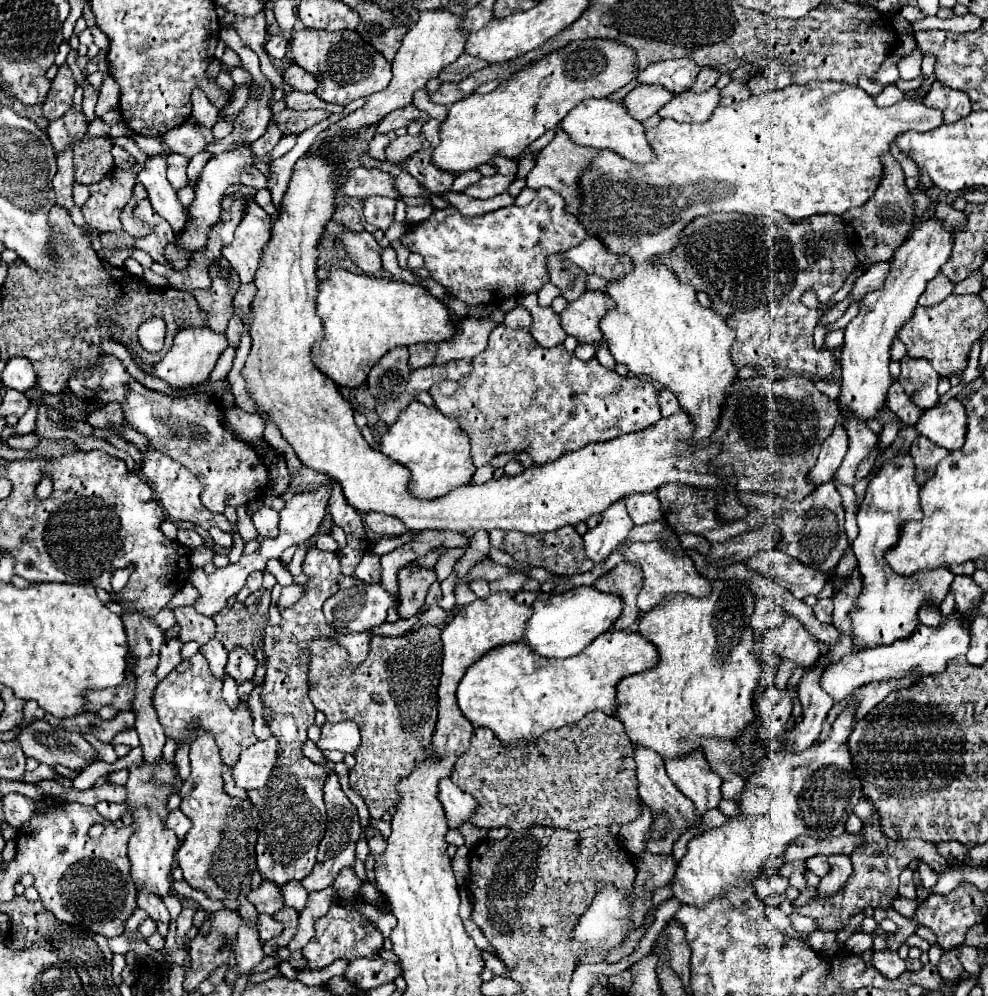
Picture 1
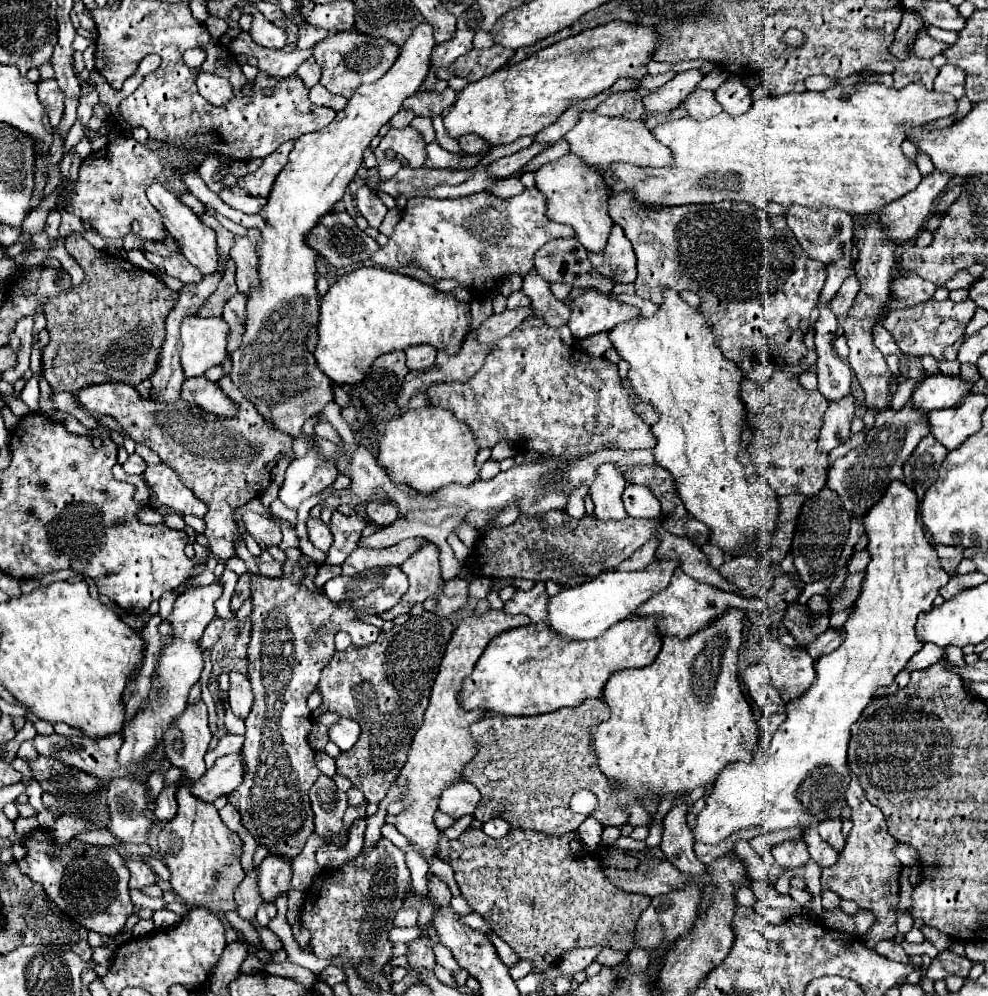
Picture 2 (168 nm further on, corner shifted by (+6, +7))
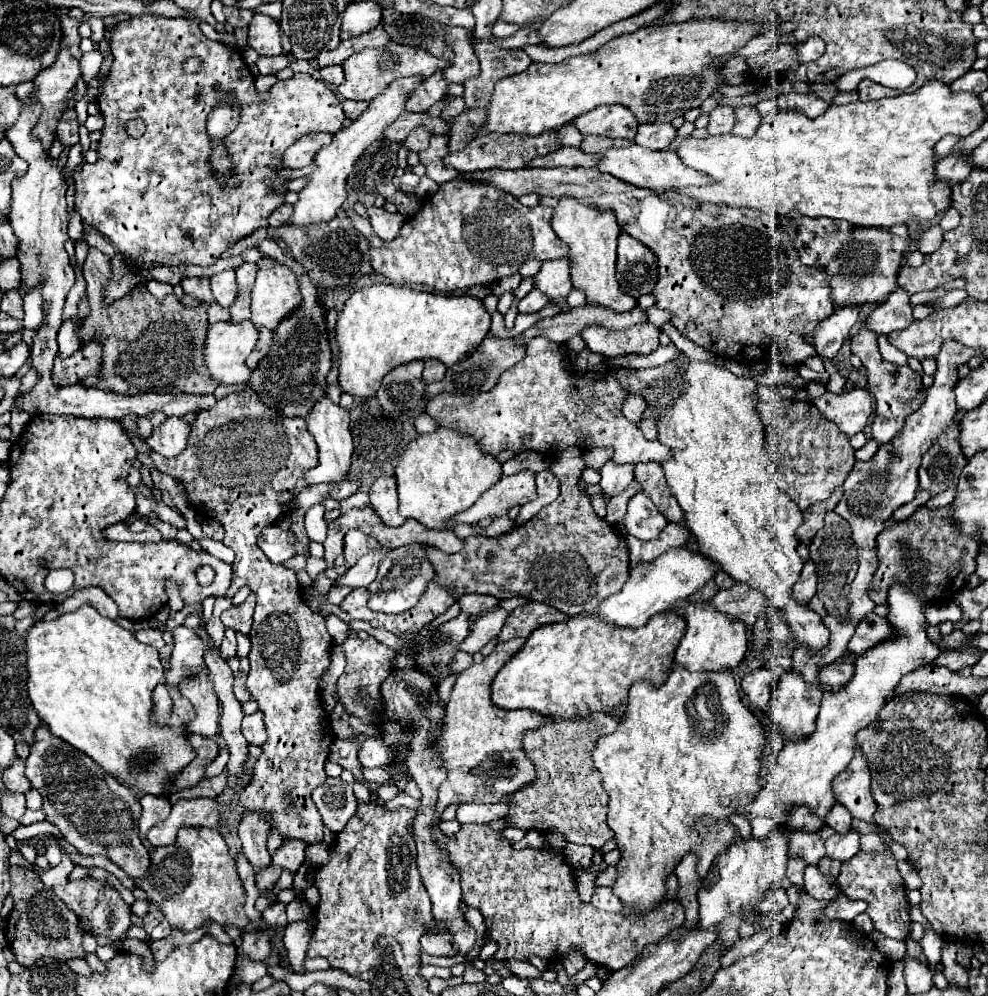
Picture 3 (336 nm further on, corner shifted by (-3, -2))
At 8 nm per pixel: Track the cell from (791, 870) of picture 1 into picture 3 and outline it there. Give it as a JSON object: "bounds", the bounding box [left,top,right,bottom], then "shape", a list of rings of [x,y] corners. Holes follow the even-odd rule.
{"bounds":[789,830,825,864],"shape":[[[795,830],[789,836],[789,854],[801,856],[807,864],[817,864],[825,856],[825,842],[817,832]]]}

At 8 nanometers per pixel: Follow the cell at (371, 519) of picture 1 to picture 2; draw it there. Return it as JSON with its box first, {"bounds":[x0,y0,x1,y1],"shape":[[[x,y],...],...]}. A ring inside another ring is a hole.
{"bounds":[364,501,398,527],"shape":[[[370,501],[364,505],[364,511],[368,521],[372,521],[378,527],[388,527],[398,519],[398,511],[394,509],[394,505],[390,505],[390,501]]]}

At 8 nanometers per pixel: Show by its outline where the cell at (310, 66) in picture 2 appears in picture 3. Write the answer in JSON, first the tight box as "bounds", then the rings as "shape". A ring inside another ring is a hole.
{"bounds":[319,66,345,86],"shape":[[[325,66],[325,68],[321,68],[319,72],[321,72],[321,78],[323,78],[327,84],[331,84],[331,86],[339,86],[339,84],[343,84],[343,80],[345,80],[341,66]]]}

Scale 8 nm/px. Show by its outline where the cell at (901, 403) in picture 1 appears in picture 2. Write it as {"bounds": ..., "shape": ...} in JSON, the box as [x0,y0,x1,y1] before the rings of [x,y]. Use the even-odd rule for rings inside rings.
{"bounds":[910,373,972,413],"shape":[[[940,373],[920,381],[912,391],[910,401],[920,413],[928,413],[932,409],[946,409],[950,405],[956,405],[966,393],[970,393],[970,387],[972,385],[964,383],[960,377],[946,377]]]}

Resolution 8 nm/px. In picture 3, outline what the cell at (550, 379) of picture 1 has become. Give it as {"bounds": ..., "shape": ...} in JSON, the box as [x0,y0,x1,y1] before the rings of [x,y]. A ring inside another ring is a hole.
{"bounds":[427,336,671,464],"shape":[[[537,336],[537,338],[533,338],[531,342],[527,342],[525,348],[527,348],[527,356],[525,356],[519,364],[515,364],[511,370],[505,370],[505,372],[501,374],[501,378],[499,378],[499,382],[495,384],[493,390],[489,390],[489,392],[485,392],[485,394],[479,394],[479,396],[473,396],[473,398],[469,398],[469,396],[459,396],[459,394],[449,394],[449,392],[437,394],[435,398],[429,400],[429,404],[427,404],[427,414],[429,414],[433,420],[437,420],[437,424],[443,426],[443,428],[449,428],[449,430],[455,430],[455,432],[459,432],[459,434],[467,434],[467,436],[477,438],[477,442],[481,442],[483,450],[485,450],[487,454],[491,454],[491,456],[497,456],[497,454],[503,452],[503,450],[511,450],[511,452],[535,450],[535,452],[541,452],[541,454],[557,454],[559,450],[565,450],[567,446],[575,446],[575,448],[579,448],[579,450],[591,450],[591,448],[595,448],[595,446],[601,446],[601,448],[613,448],[613,458],[611,458],[611,460],[615,460],[615,462],[619,462],[619,464],[627,464],[627,462],[637,464],[640,462],[651,462],[651,460],[663,463],[667,458],[671,458],[669,446],[665,446],[665,444],[661,444],[661,442],[649,442],[649,440],[645,440],[645,436],[641,434],[641,430],[637,428],[637,424],[629,422],[629,420],[621,414],[621,406],[623,406],[627,394],[623,394],[623,390],[619,390],[619,382],[615,380],[613,374],[599,376],[599,378],[597,378],[597,376],[591,376],[591,374],[571,374],[571,372],[565,368],[563,356],[561,356],[561,352],[559,352],[559,344],[551,342],[549,338]]]}

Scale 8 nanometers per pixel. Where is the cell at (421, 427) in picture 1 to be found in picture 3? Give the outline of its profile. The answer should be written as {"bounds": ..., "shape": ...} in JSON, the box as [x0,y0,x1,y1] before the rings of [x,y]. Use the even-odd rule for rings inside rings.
{"bounds":[395,428,501,530],"shape":[[[439,428],[433,434],[419,434],[409,444],[395,468],[399,486],[399,514],[413,518],[431,530],[445,530],[447,522],[473,506],[479,496],[501,480],[501,464],[495,456],[483,452],[471,436]]]}

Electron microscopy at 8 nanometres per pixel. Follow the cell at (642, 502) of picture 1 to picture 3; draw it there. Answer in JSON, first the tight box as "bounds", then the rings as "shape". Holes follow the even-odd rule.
{"bounds":[625,494,667,540],"shape":[[[635,494],[629,500],[625,528],[631,536],[639,540],[653,540],[667,526],[667,518],[657,510],[657,506],[647,498],[647,494]]]}

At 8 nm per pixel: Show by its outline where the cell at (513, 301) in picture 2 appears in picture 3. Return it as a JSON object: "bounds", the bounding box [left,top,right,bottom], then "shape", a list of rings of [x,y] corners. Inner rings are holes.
{"bounds":[519,288,551,314],"shape":[[[533,288],[523,300],[519,300],[519,312],[521,314],[533,314],[533,312],[539,312],[541,308],[545,308],[549,302],[551,300],[547,298],[547,294]]]}

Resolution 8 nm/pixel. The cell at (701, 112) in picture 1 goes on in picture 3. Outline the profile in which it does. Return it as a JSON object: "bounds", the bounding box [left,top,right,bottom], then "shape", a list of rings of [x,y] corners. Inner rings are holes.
{"bounds":[709,104,735,134],"shape":[[[719,104],[711,114],[709,114],[709,134],[729,134],[731,128],[735,124],[735,108],[731,106],[725,106],[725,104]]]}

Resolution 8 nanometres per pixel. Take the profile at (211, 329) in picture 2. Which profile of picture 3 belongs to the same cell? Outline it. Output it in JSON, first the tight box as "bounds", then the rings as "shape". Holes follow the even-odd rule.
{"bounds":[205,320,259,384],"shape":[[[251,320],[245,322],[217,322],[209,326],[207,332],[207,342],[205,342],[205,366],[209,368],[209,374],[219,382],[219,384],[237,384],[237,382],[247,382],[251,370],[247,368],[245,360],[247,356],[255,350],[255,344],[259,340],[259,330]]]}

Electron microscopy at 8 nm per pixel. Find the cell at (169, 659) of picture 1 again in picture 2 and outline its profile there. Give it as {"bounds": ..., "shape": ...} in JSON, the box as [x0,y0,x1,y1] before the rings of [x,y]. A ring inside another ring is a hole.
{"bounds":[158,591,178,621],"shape":[[[176,591],[164,593],[164,595],[160,597],[160,611],[158,611],[158,615],[162,617],[162,621],[166,621],[166,619],[170,617],[170,611],[174,609],[174,601],[176,601],[176,597],[178,597]]]}

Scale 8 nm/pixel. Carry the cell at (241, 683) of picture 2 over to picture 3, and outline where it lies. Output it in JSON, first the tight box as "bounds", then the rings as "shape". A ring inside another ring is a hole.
{"bounds":[243,712,267,746],"shape":[[[261,712],[243,718],[243,736],[245,736],[247,742],[253,744],[253,746],[263,746],[263,744],[265,744],[267,734],[265,734],[263,714],[261,714]]]}

